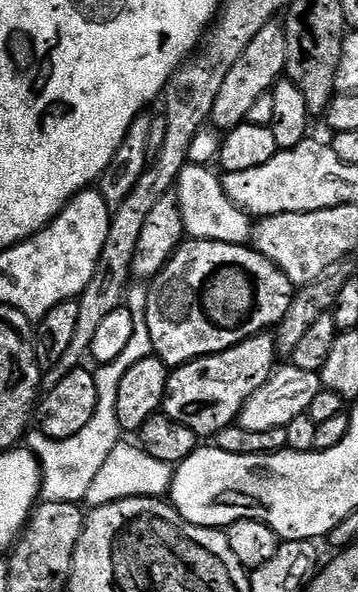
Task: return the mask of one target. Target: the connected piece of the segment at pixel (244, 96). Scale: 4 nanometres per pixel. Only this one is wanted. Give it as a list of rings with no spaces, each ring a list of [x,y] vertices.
[[[271,21],[248,41],[248,49],[240,53],[240,61],[228,69],[228,77],[224,77],[224,85],[220,88],[220,94],[216,96],[216,105],[212,105],[210,114],[213,126],[219,132],[231,131],[233,127],[247,122],[250,118],[252,105],[256,105],[261,95],[269,95],[283,78],[286,62],[288,61],[288,41],[286,40],[286,28],[281,22]]]

